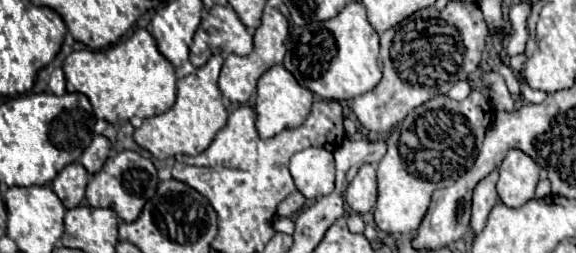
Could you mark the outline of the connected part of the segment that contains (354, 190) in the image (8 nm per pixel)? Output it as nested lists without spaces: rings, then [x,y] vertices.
[[[363,165],[359,169],[357,177],[349,183],[349,187],[345,191],[345,201],[359,215],[373,211],[373,207],[377,203],[377,179],[375,179],[373,165]]]

